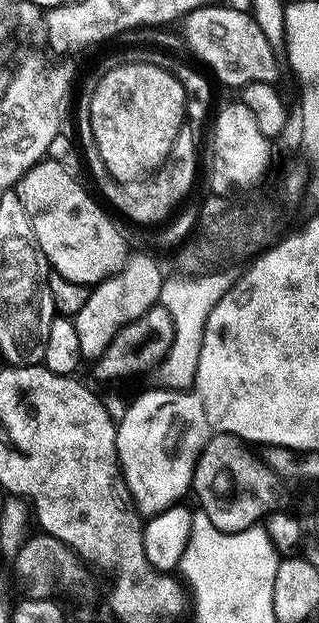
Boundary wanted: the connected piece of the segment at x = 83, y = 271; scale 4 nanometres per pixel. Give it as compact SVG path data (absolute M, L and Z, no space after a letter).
M51 161L39 162L25 172L25 176L18 184L17 196L27 210L37 244L47 257L47 265L65 280L73 280L90 288L97 282L114 277L123 269L129 257L127 242L123 239L122 232L115 227L114 220L95 203L96 195L94 193L91 195L61 163Z

